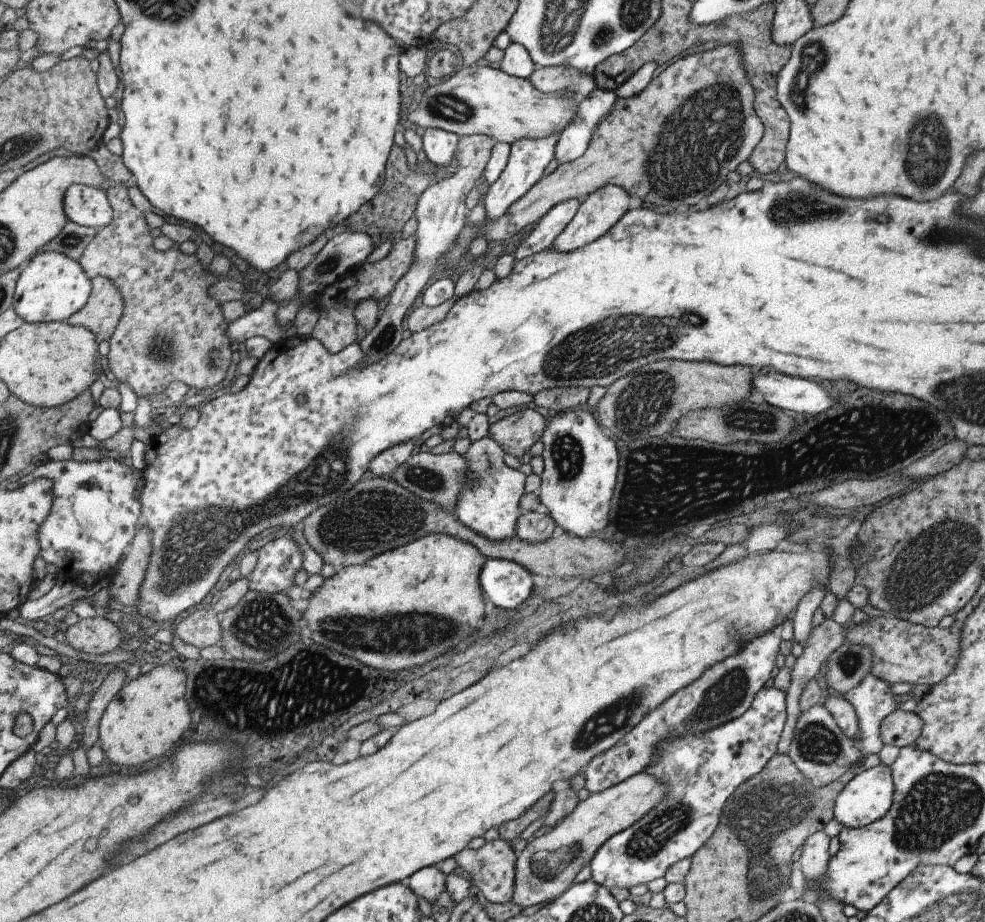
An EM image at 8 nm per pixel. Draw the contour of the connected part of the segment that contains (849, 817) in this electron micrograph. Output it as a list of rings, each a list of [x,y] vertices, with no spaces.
[[[883,763],[874,767],[862,769],[857,773],[837,795],[832,808],[833,819],[842,827],[858,829],[880,819],[890,807],[893,792],[890,768]]]

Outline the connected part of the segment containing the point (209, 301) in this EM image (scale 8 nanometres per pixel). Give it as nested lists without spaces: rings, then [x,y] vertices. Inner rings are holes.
[[[122,184],[109,187],[106,193],[114,208],[114,219],[110,225],[100,229],[79,262],[91,280],[98,276],[110,278],[126,298],[125,315],[109,341],[110,351],[107,355],[109,368],[117,382],[129,385],[140,397],[163,392],[167,394],[175,382],[185,383],[197,390],[207,390],[221,384],[233,362],[232,340],[228,335],[231,322],[224,315],[222,304],[210,293],[210,287],[221,280],[233,279],[237,277],[236,274],[229,271],[222,278],[208,273],[196,254],[183,254],[172,244],[166,251],[156,250],[153,246],[155,238],[145,220],[145,212],[131,202],[129,190]]]

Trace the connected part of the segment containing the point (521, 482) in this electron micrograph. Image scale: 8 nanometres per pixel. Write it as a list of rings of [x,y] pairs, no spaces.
[[[483,437],[475,441],[470,449],[464,452],[470,467],[466,472],[470,484],[462,490],[462,495],[456,504],[459,520],[476,533],[489,537],[492,541],[513,539],[517,536],[518,520],[522,510],[519,502],[525,494],[525,478],[519,470],[509,468],[505,464],[505,451],[493,437]]]

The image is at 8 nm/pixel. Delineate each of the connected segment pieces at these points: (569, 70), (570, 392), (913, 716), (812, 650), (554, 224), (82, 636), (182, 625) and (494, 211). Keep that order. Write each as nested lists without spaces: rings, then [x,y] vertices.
[[[537,67],[529,80],[541,92],[570,91],[579,100],[596,87],[590,74],[580,73],[573,67]]]
[[[553,387],[546,391],[539,391],[533,397],[535,406],[541,406],[545,410],[571,410],[575,406],[581,406],[587,400],[587,388],[585,387]]]
[[[895,709],[880,722],[880,739],[883,745],[898,748],[913,745],[923,728],[923,721],[915,712]]]
[[[824,619],[824,621],[820,625],[817,625],[816,627],[812,626],[807,640],[804,642],[803,645],[801,645],[803,646],[803,653],[801,654],[801,656],[799,656],[799,658],[796,658],[793,669],[790,672],[789,686],[784,692],[786,719],[778,743],[776,744],[777,753],[782,755],[787,754],[793,734],[792,728],[796,723],[797,717],[800,715],[798,702],[802,690],[811,679],[817,678],[823,660],[825,660],[825,658],[827,658],[836,648],[839,648],[839,645],[843,644],[844,637],[846,636],[846,628],[849,628],[849,623],[846,625],[840,625],[835,623],[833,619]]]
[[[576,198],[554,204],[538,220],[530,235],[517,247],[514,257],[521,260],[549,248],[555,237],[570,223],[579,205]]]
[[[100,612],[95,617],[80,619],[74,625],[64,627],[64,634],[66,636],[65,643],[75,650],[91,654],[107,654],[107,652],[113,652],[116,648],[123,647],[124,644],[121,630],[111,620],[103,618]]]
[[[210,606],[189,613],[175,626],[174,631],[183,642],[199,649],[222,642],[222,624],[217,618],[217,611]]]
[[[552,134],[542,139],[520,140],[511,147],[508,165],[505,167],[499,180],[489,186],[483,198],[484,208],[486,209],[485,218],[489,221],[496,221],[506,216],[511,206],[518,200],[521,200],[531,190],[531,187],[544,176],[545,166],[555,156],[555,146],[557,140],[559,140],[559,134]]]

